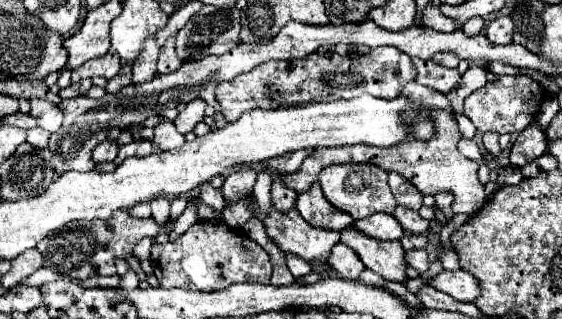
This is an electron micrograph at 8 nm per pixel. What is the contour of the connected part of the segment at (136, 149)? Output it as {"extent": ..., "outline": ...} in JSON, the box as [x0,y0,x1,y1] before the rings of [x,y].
{"extent":[114,140,152,166],"outline":[[[150,140],[132,142],[132,144],[126,144],[126,146],[120,146],[114,164],[120,166],[120,164],[122,164],[126,158],[130,158],[130,156],[148,156],[148,154],[152,154],[152,144],[150,144]]]}

